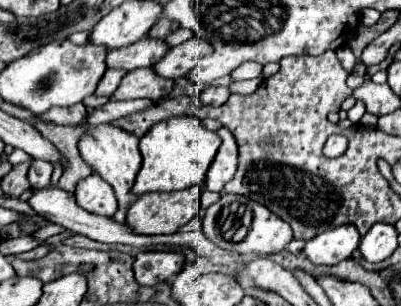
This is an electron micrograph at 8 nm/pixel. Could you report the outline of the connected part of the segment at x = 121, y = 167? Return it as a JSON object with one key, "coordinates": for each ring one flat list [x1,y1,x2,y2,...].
{"coordinates":[[98,125,98,127,90,127,88,133,82,137,82,141,78,143,80,155,82,159,106,181,112,185,116,199,118,199,118,211,114,213,116,221,124,221,126,219,126,211,130,209,130,205,138,199,136,195,132,195,132,185,136,179,136,173,140,171,142,165,142,157,138,151,138,137,124,133,122,129,116,129,112,125]]}

